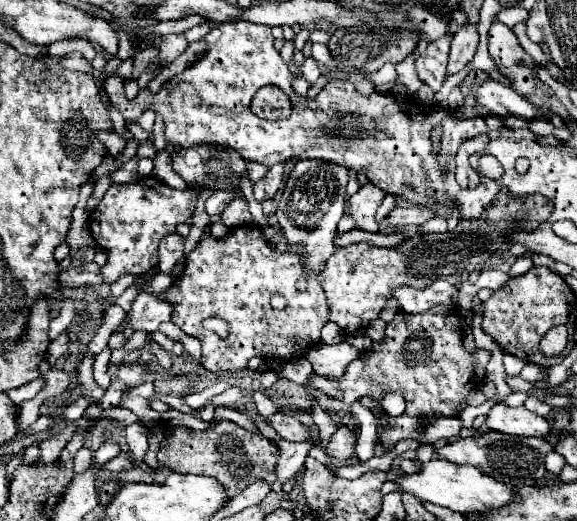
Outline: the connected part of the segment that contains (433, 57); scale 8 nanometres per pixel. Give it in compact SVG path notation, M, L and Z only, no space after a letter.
M448 29L448 35L436 41L430 41L426 51L416 57L416 73L420 81L429 83L435 93L440 90L446 79L446 61L448 61L450 41L452 41L452 31Z

